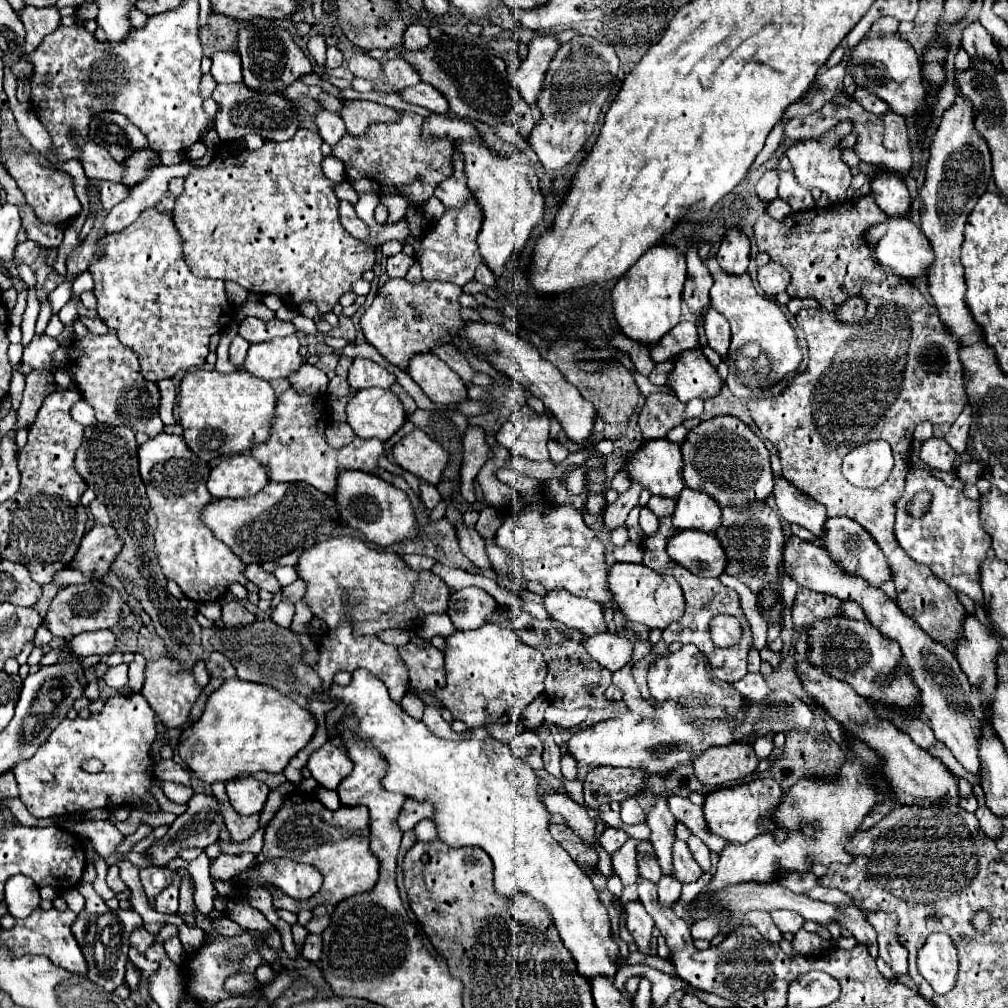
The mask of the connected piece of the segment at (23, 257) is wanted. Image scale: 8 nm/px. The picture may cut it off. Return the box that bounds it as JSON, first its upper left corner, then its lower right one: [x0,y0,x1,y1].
[16,239,42,265]

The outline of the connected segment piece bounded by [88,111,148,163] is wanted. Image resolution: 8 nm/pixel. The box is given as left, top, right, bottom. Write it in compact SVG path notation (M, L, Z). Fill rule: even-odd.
M104 111L90 121L90 139L104 145L114 161L124 161L132 151L148 147L142 131L116 111Z

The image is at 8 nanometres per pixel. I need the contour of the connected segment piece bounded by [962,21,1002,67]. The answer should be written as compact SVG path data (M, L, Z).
M974 21L966 29L962 29L962 47L966 49L968 55L972 55L972 57L986 55L996 67L1002 67L998 49L992 41L992 35L982 27L980 21Z

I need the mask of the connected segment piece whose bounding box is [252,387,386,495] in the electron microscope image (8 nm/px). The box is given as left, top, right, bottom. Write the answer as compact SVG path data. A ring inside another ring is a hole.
M286 389L276 403L276 417L272 423L272 435L268 441L252 447L252 455L264 465L266 473L274 481L304 481L320 489L326 495L334 495L340 471L364 471L380 475L384 471L378 459L384 457L384 445L380 439L360 439L342 449L334 449L326 443L325 431L328 425L328 409L324 397L298 393L296 389Z

